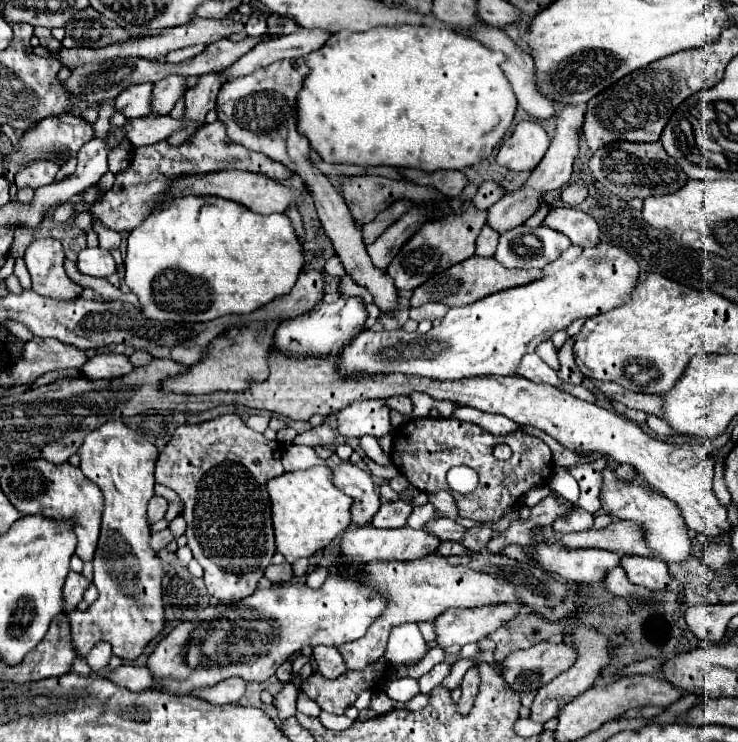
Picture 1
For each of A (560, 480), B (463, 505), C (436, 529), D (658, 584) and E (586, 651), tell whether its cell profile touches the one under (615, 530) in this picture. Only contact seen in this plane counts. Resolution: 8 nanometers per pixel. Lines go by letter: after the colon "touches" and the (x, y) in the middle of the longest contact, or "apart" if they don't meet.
A: apart
B: apart
C: apart
D: touches (639, 555)
E: apart

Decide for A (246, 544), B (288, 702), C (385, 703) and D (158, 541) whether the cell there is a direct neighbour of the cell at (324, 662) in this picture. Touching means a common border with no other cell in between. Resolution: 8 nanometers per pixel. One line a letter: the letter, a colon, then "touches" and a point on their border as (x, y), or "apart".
A: apart
B: apart
C: apart
D: apart

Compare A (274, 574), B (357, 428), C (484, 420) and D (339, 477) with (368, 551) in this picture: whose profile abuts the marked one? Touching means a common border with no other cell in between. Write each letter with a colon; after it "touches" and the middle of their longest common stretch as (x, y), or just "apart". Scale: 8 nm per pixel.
A: apart
B: apart
C: apart
D: touches (361, 525)

